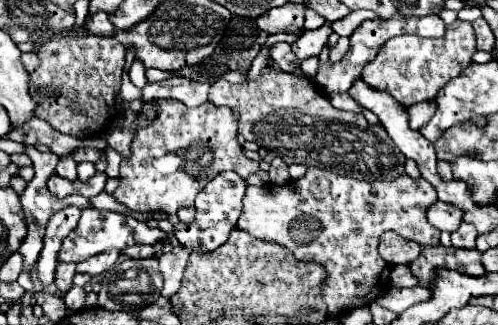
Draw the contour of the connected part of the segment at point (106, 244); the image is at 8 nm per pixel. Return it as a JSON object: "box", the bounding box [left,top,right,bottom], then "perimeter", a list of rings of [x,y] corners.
{"box":[58,209,166,263],"perimeter":[[[84,209],[78,227],[62,241],[62,247],[58,251],[58,263],[80,263],[80,261],[86,261],[108,249],[124,249],[124,247],[130,247],[136,243],[156,243],[164,237],[166,237],[166,233],[162,233],[160,229],[150,229],[146,223],[136,221],[134,217],[116,215],[116,213],[108,213],[108,211]]]}

